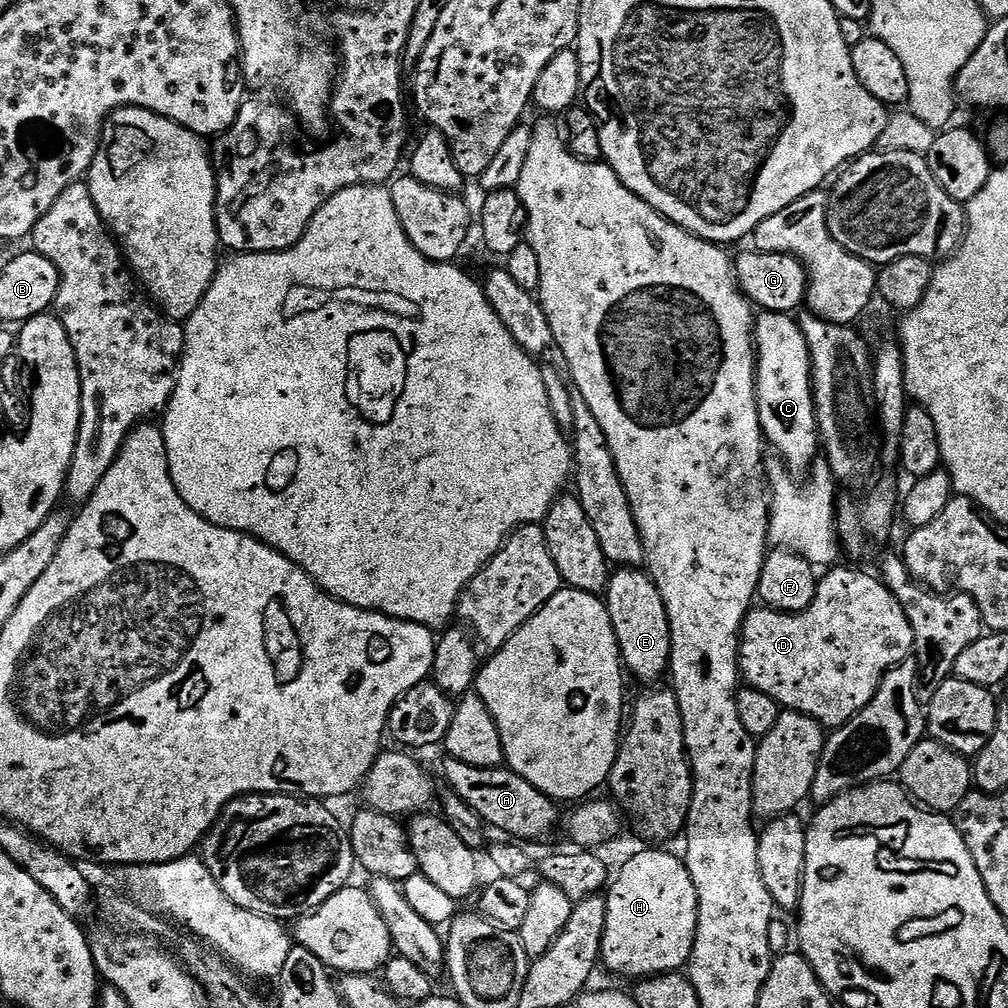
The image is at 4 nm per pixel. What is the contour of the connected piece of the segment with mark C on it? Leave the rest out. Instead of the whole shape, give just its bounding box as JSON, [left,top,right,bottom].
[754,311,820,474]

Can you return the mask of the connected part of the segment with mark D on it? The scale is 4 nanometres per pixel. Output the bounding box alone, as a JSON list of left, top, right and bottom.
[740,568,914,730]

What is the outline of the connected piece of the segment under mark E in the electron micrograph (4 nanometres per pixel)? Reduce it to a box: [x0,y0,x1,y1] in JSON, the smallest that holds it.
[606,566,672,680]

